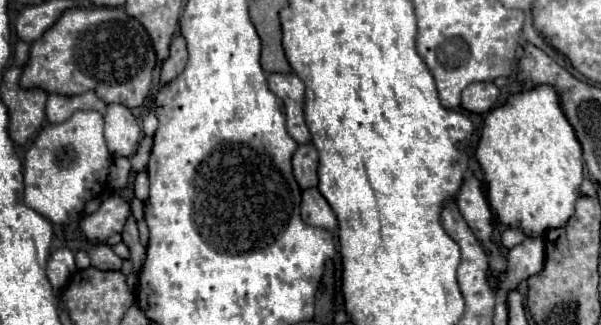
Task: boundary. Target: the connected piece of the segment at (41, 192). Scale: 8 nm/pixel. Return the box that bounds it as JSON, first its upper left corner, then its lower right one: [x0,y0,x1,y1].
[25,112,111,224]

